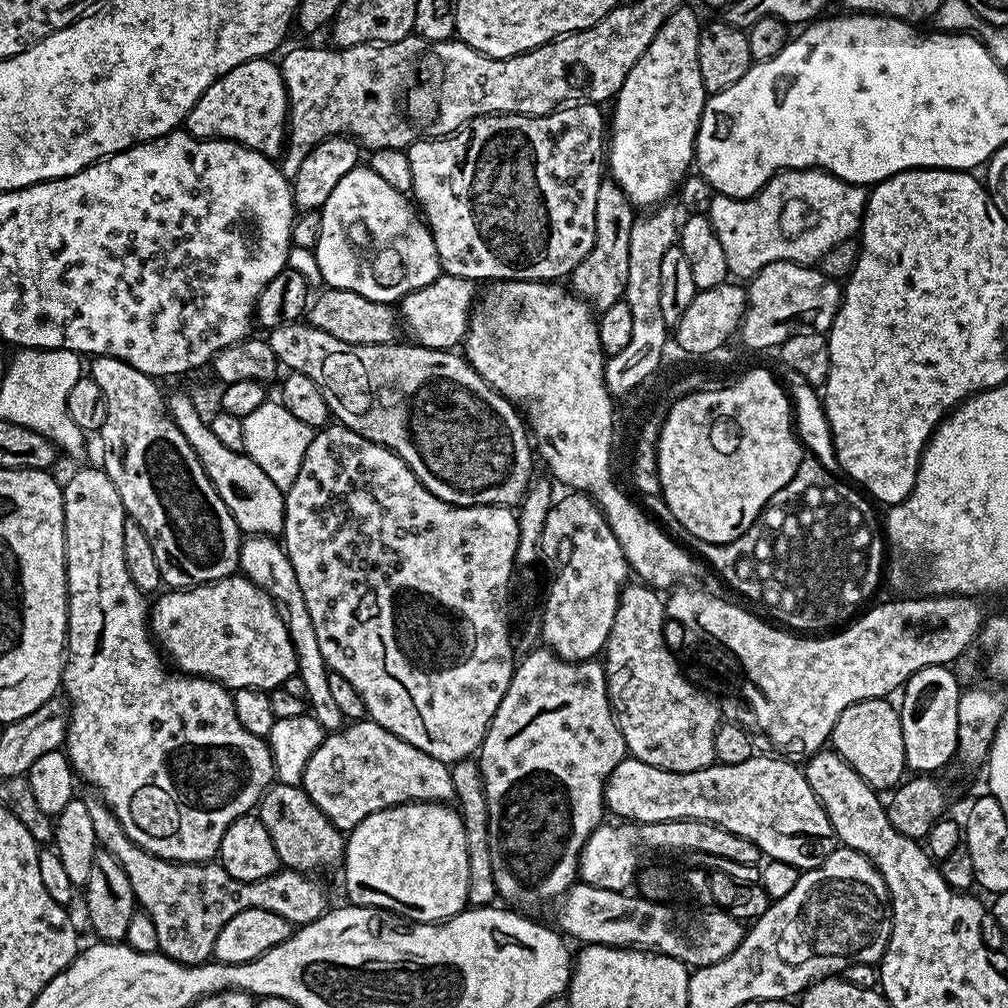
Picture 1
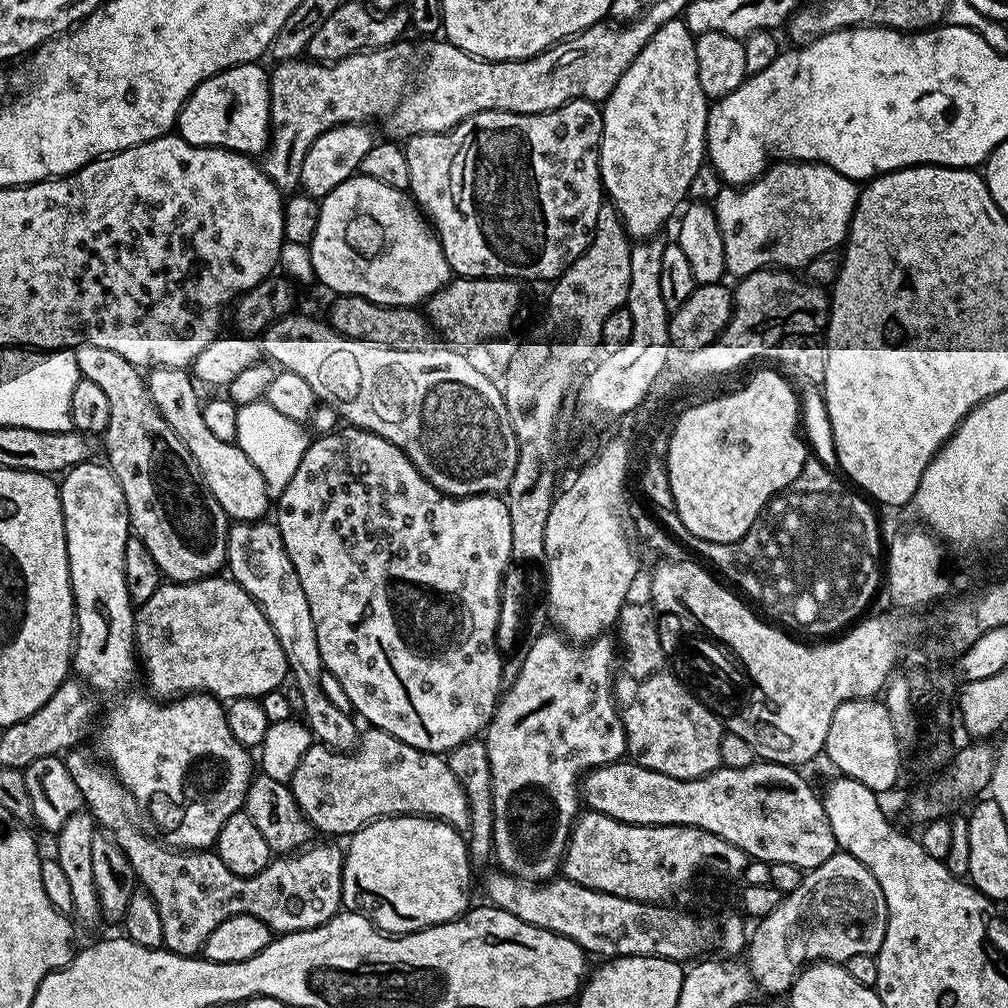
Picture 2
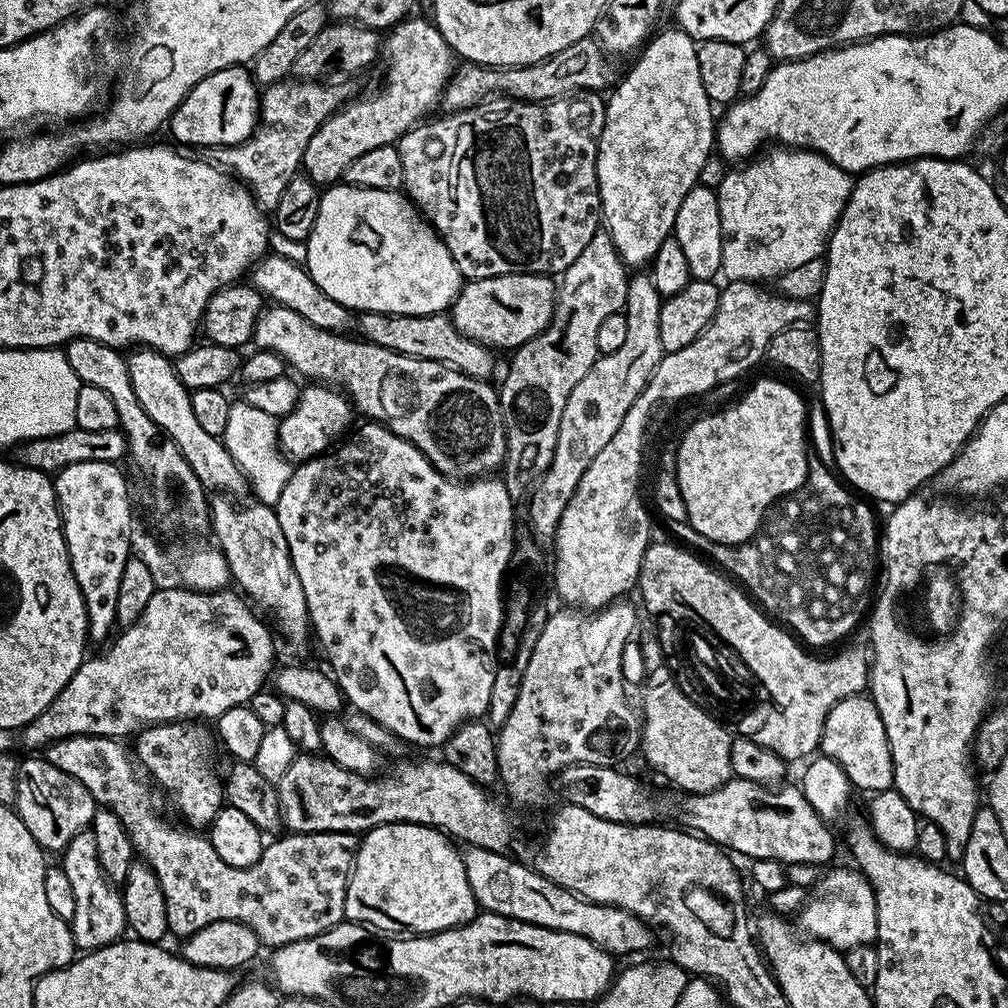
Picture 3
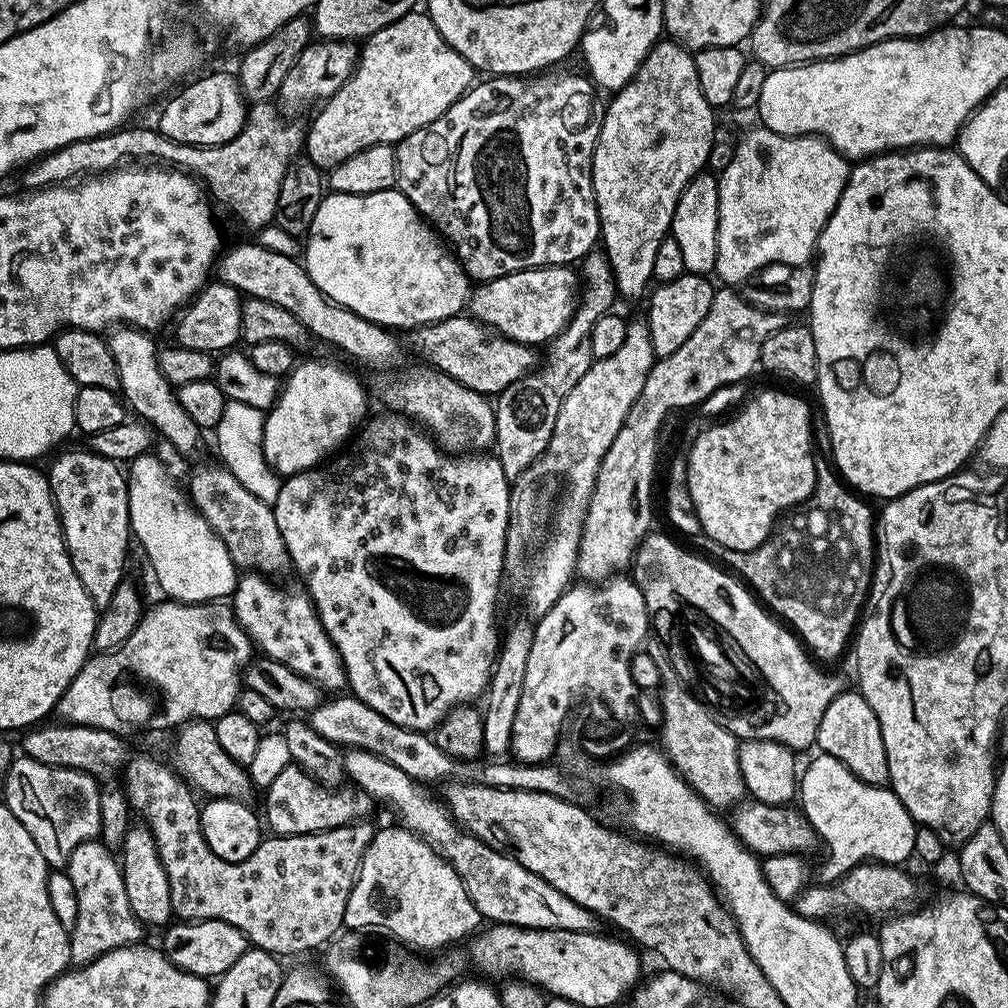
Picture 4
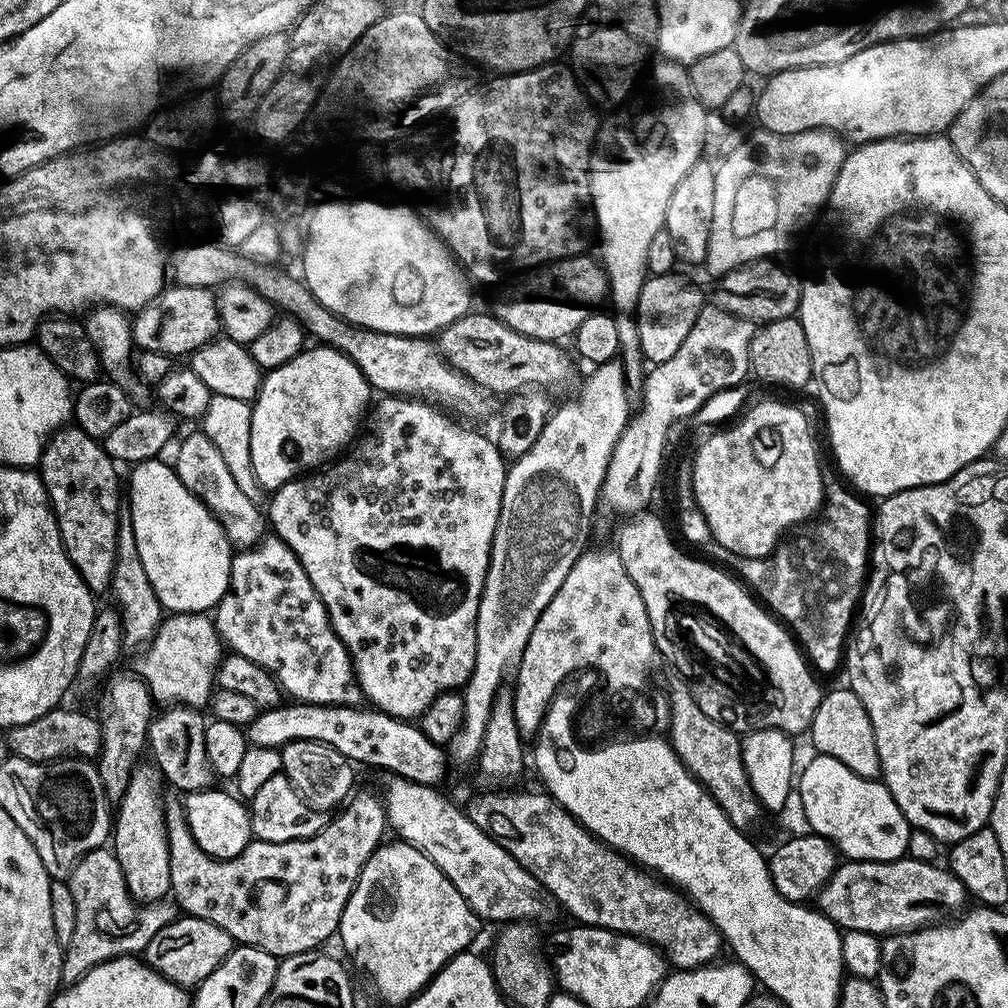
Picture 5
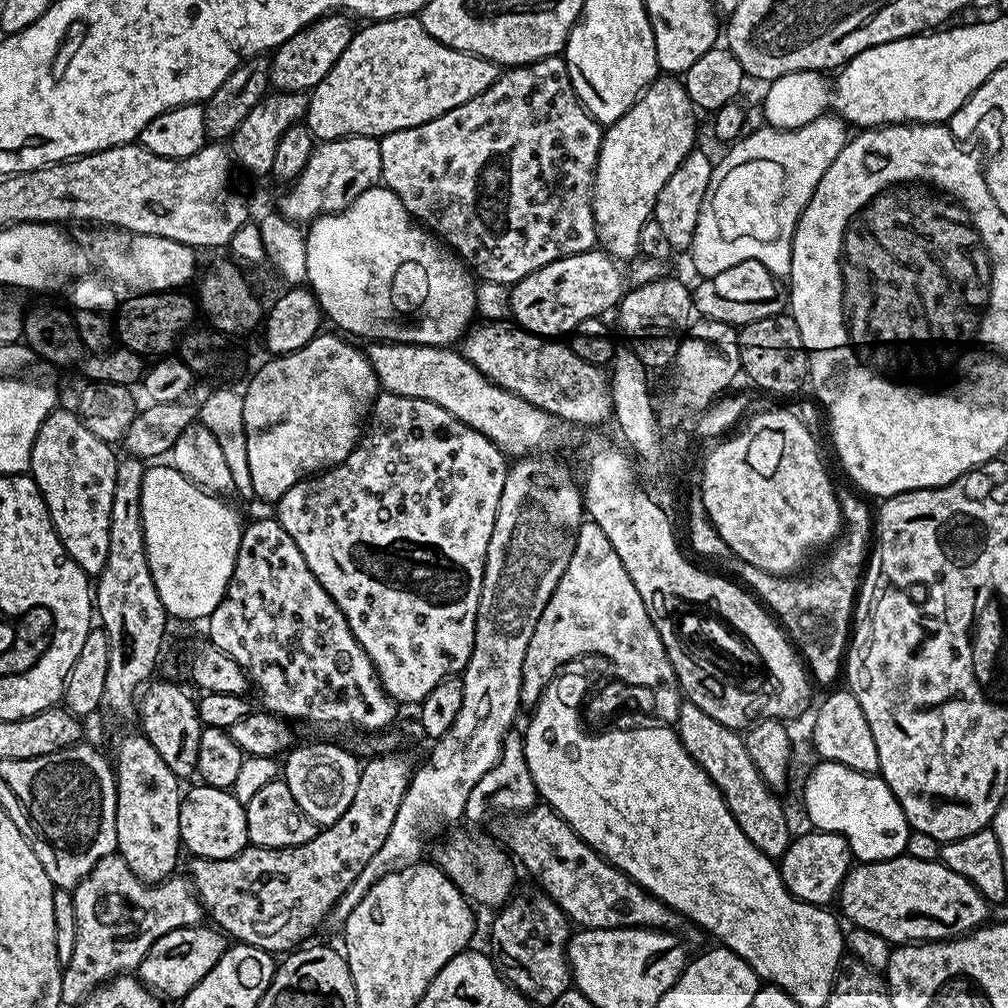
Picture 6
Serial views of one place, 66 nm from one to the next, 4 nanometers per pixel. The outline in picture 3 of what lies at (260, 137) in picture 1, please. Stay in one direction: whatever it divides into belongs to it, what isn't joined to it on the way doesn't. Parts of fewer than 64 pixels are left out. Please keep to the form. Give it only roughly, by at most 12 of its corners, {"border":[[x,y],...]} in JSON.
{"border":[[247,67],[194,85],[170,121],[177,145],[251,138],[262,96]]}

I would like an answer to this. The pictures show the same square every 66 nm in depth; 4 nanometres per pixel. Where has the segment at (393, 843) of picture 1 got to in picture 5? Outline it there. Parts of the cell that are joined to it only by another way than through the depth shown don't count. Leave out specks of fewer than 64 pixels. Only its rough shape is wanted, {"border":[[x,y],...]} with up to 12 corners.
{"border":[[381,843],[338,940],[407,1005],[482,921],[416,848]]}

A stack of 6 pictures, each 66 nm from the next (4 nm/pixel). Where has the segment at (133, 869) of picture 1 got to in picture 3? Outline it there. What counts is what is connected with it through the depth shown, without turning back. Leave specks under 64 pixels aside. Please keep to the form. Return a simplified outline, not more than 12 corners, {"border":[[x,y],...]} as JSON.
{"border":[[110,736],[42,756],[122,822],[173,937],[233,920],[265,945],[344,920],[353,833],[284,834],[254,866],[171,828]]}

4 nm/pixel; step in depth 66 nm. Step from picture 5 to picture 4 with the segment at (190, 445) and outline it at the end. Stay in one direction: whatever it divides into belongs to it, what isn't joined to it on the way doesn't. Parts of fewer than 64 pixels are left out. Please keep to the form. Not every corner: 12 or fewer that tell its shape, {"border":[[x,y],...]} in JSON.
{"border":[[219,463],[187,495],[237,569],[276,578],[290,561],[272,505]]}

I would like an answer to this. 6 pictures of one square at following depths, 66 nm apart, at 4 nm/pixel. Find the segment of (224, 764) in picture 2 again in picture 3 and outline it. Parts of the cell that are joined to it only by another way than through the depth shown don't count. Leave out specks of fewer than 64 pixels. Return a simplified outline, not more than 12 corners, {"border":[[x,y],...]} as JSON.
{"border":[[200,722],[154,724],[139,767],[196,830],[226,804]]}

